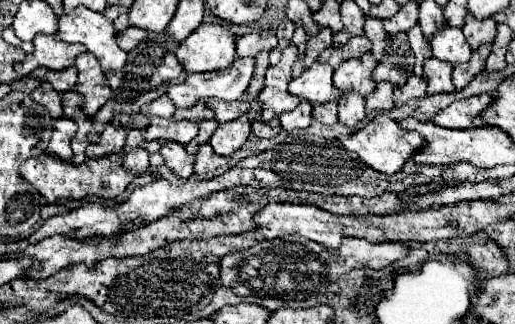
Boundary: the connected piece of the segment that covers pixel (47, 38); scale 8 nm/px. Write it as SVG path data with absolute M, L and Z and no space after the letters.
M37 35L33 39L35 51L27 55L27 61L35 63L37 67L49 67L49 69L65 69L75 63L75 57L83 53L83 45L67 45L59 41L57 35Z

